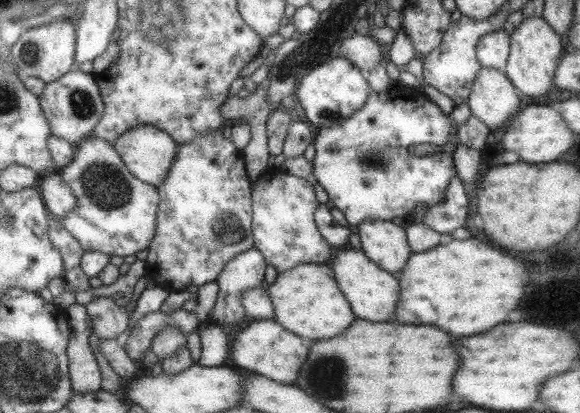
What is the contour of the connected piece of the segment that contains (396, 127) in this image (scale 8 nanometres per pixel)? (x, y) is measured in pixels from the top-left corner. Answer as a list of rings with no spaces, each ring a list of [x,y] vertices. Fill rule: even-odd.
[[[395,85],[385,93],[372,90],[365,105],[351,117],[333,127],[316,130],[316,155],[312,161],[315,181],[327,191],[336,206],[337,215],[345,224],[359,226],[369,217],[390,221],[393,218],[404,218],[414,214],[417,204],[431,206],[440,203],[445,198],[451,178],[457,175],[453,156],[437,152],[416,156],[409,153],[409,146],[443,146],[455,134],[455,130],[456,122],[452,116],[445,114],[429,97],[423,96],[419,89],[403,89]]]

